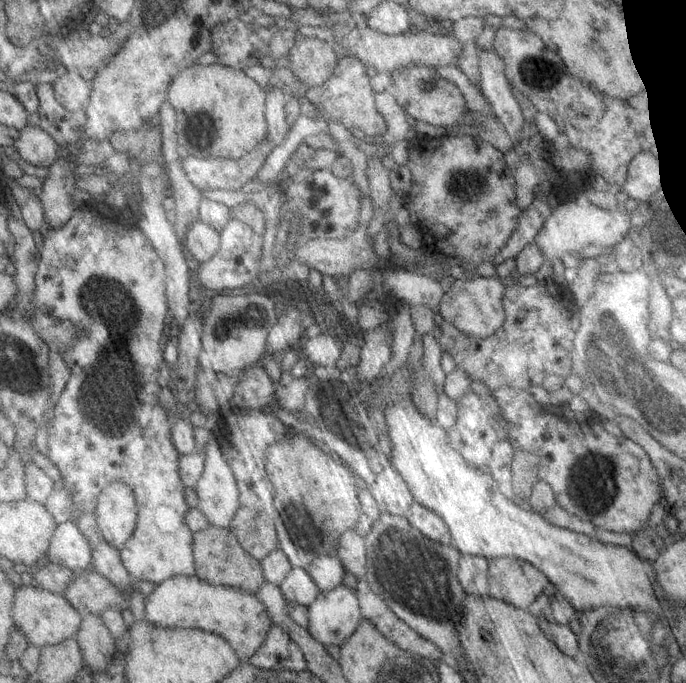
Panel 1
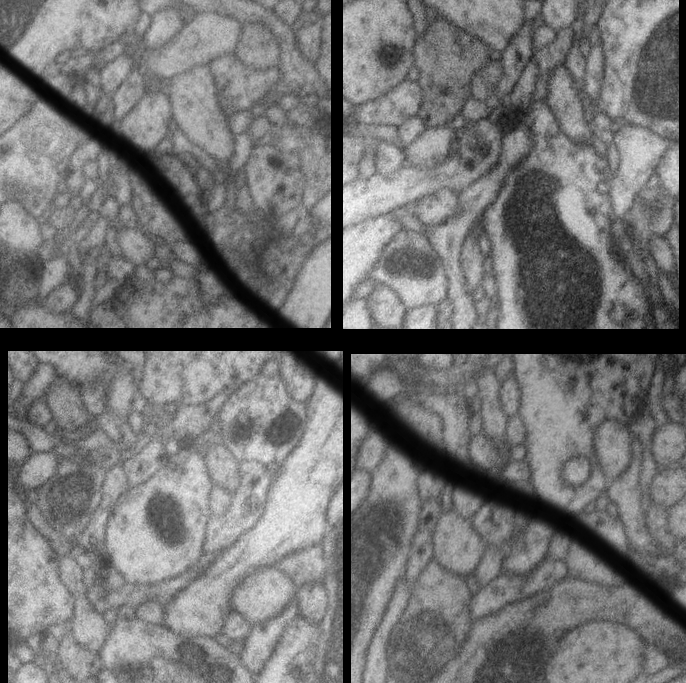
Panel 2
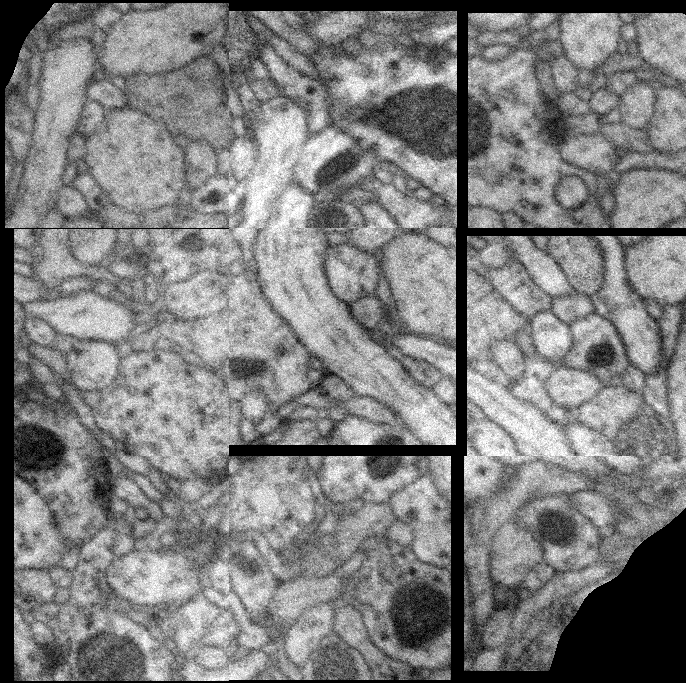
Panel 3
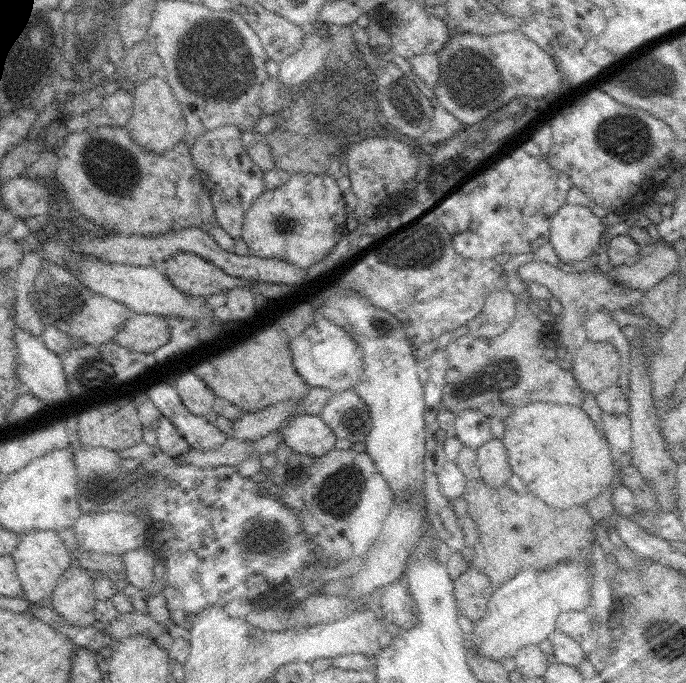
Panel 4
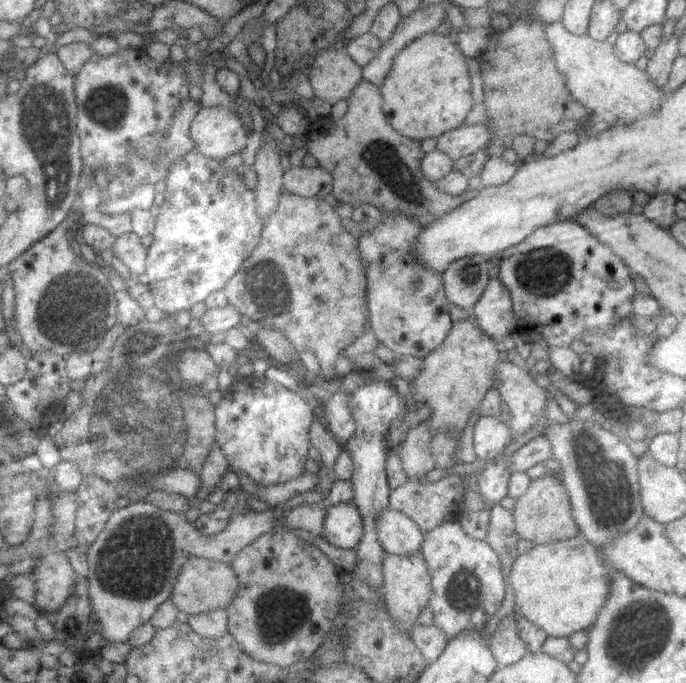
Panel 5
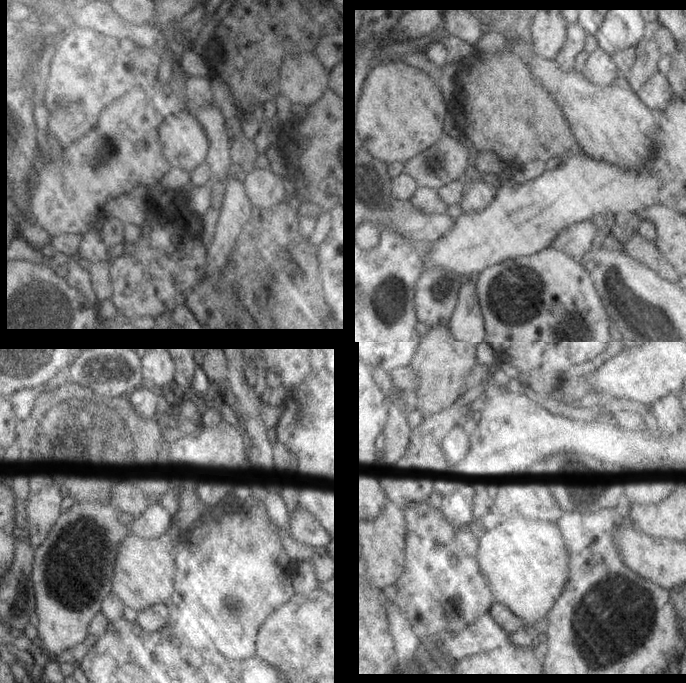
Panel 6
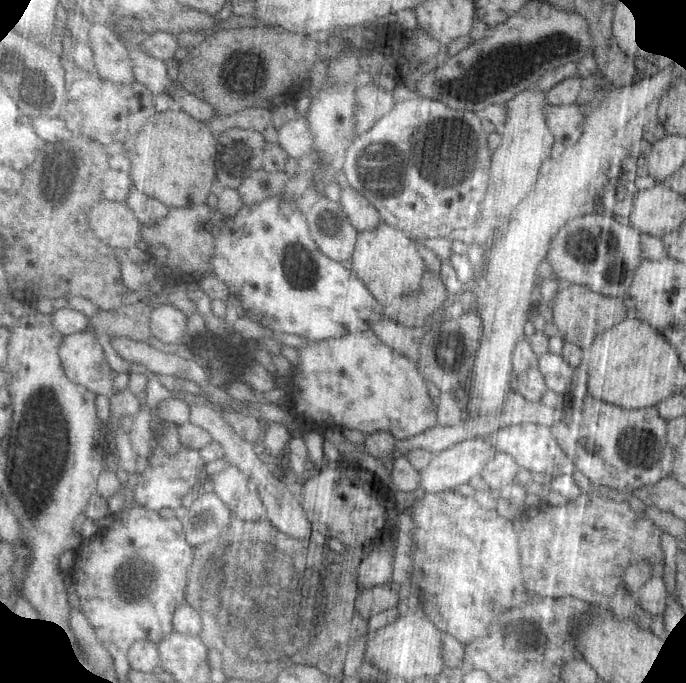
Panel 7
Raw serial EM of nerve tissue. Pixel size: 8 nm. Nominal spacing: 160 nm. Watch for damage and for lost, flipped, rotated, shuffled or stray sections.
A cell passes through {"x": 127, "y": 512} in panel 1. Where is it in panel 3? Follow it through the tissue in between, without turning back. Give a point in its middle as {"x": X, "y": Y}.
{"x": 595, "y": 154}

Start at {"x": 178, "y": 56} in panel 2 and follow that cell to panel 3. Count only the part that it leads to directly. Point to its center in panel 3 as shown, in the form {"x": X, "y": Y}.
{"x": 53, "y": 262}

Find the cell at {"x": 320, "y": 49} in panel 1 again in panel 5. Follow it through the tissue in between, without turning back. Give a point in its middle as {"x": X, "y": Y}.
{"x": 333, "y": 75}

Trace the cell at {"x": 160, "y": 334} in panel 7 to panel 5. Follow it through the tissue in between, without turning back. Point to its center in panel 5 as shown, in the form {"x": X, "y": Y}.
{"x": 314, "y": 183}

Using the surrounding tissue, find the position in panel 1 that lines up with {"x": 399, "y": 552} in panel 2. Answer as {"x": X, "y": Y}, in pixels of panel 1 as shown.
{"x": 395, "y": 586}

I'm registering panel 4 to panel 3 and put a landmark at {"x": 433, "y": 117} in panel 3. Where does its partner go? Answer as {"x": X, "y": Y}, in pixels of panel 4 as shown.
{"x": 264, "y": 546}

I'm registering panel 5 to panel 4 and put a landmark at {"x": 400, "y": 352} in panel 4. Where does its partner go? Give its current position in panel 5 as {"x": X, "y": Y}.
{"x": 388, "y": 260}

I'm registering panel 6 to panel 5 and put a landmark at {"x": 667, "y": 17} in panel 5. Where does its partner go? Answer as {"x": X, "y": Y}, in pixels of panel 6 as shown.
{"x": 638, "y": 38}

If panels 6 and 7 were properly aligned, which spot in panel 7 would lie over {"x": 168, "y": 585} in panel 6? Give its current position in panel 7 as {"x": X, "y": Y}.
{"x": 447, "y": 626}

